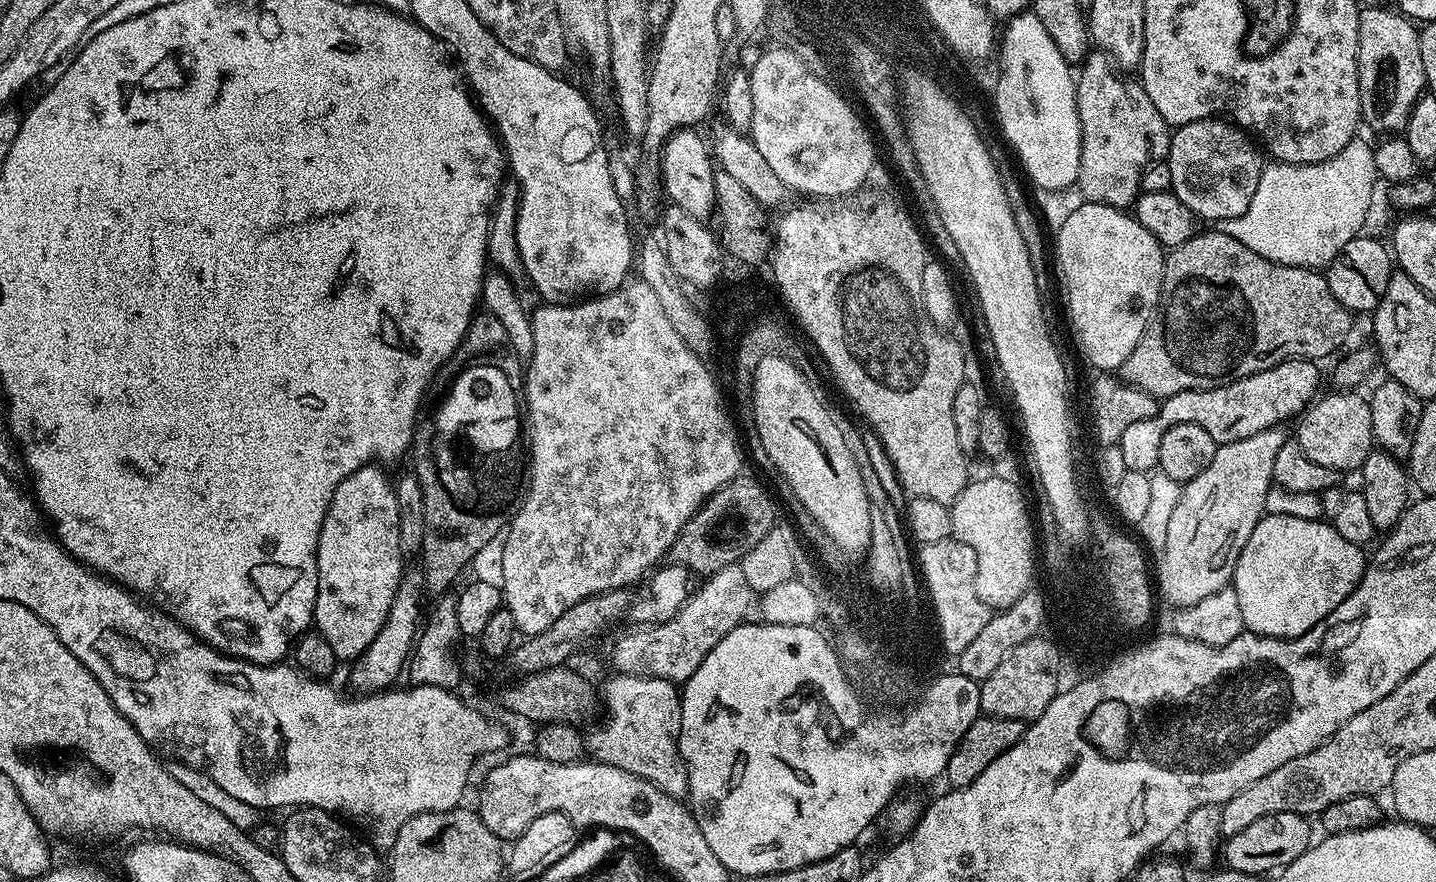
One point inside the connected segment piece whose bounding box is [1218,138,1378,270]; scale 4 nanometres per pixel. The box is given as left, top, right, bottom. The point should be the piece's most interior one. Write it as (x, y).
(1302, 215)

